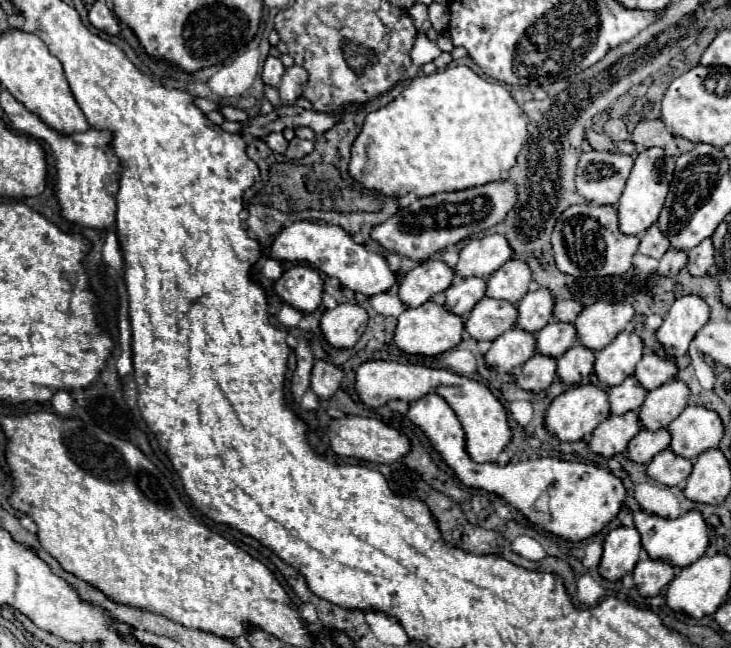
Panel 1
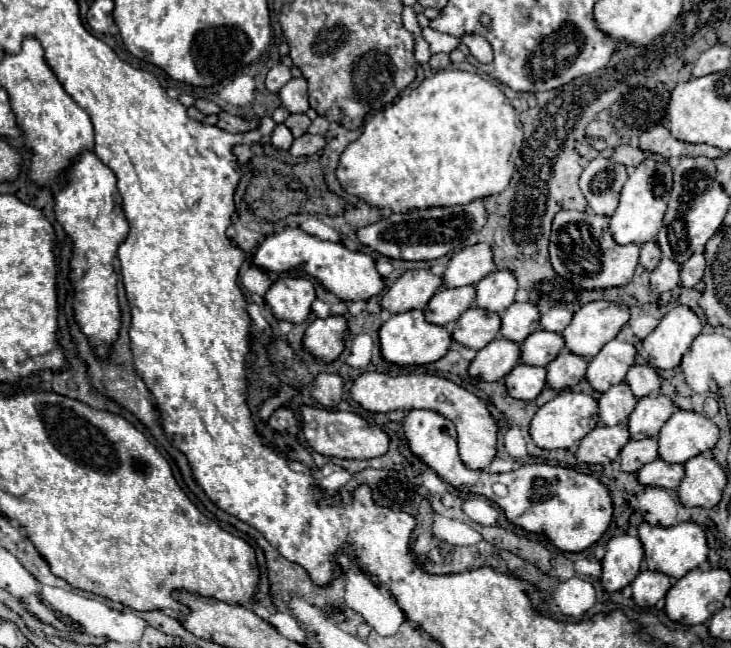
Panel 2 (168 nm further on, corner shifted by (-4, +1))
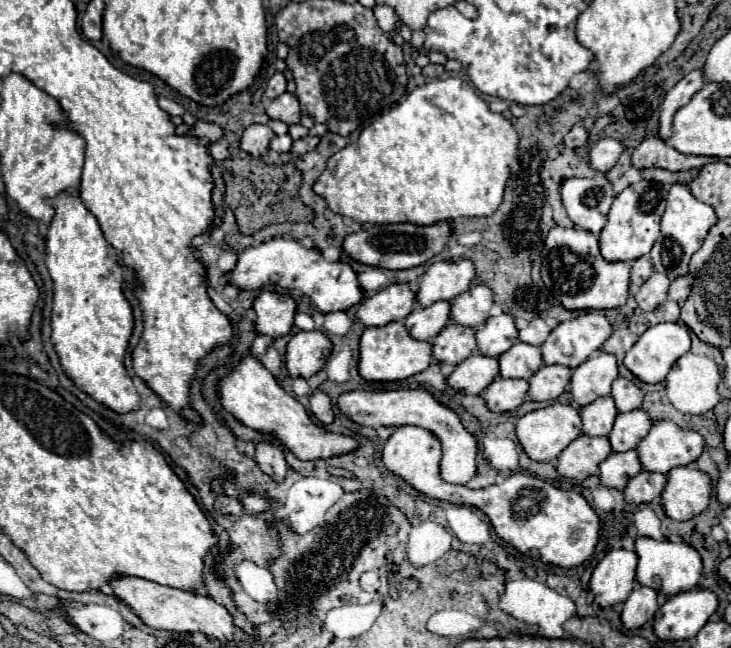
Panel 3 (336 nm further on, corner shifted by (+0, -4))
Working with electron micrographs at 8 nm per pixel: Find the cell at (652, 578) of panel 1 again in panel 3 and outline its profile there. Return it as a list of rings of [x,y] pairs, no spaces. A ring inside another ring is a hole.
[[[637,585],[629,599],[625,601],[623,613],[621,613],[621,623],[625,629],[637,629],[651,621],[655,617],[655,611],[659,609],[657,605],[657,593],[651,587]]]

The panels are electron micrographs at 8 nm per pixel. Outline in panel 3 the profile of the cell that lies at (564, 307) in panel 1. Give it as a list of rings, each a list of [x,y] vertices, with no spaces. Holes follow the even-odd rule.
[[[537,317],[537,319],[529,321],[529,325],[525,329],[519,331],[519,341],[529,343],[529,345],[541,345],[549,333],[551,333],[551,327],[547,325],[547,321]]]

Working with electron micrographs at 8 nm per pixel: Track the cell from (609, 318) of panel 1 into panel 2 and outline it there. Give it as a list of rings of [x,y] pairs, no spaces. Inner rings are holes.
[[[589,302],[575,312],[571,324],[561,332],[565,348],[573,354],[591,360],[599,350],[613,340],[629,320],[629,308],[615,302]]]

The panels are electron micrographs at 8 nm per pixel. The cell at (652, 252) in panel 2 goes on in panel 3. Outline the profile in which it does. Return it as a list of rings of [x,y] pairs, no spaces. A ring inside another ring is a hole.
[[[639,257],[631,263],[631,283],[635,287],[643,285],[653,273],[653,265],[651,265],[651,259],[649,257]]]

